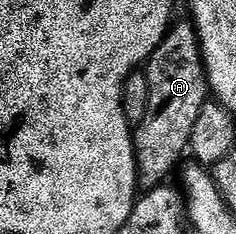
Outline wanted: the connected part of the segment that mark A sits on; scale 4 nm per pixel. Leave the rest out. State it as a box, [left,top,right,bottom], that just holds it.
[133,22,211,192]

